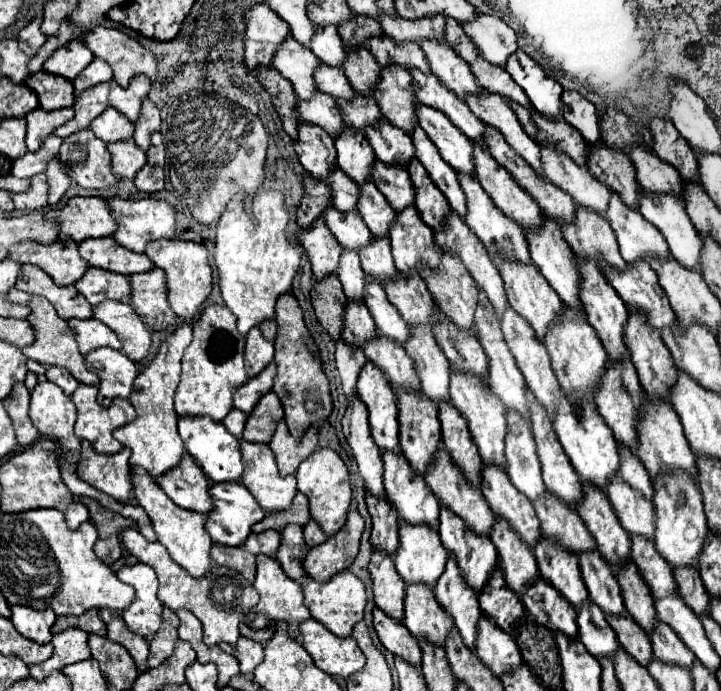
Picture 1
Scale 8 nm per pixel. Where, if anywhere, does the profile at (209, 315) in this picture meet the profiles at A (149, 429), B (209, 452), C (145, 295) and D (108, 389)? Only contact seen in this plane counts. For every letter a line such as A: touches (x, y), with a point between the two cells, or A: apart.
A: touches (181, 372)
B: touches (201, 416)
C: apart
D: apart

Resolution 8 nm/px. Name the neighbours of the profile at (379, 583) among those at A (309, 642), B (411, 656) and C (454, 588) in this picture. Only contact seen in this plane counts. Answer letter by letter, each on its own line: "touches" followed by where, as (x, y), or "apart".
A: apart
B: touches (387, 615)
C: apart

